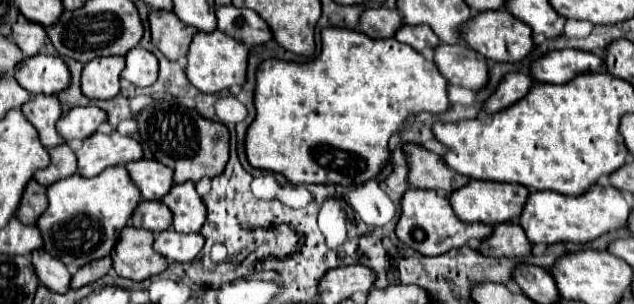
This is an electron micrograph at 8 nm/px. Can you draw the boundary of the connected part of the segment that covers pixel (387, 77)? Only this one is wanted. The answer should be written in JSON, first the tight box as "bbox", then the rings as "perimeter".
{"bbox":[247,27,451,187],"perimeter":[[[339,27],[323,29],[321,39],[323,49],[309,63],[267,59],[259,65],[255,89],[257,117],[247,129],[247,159],[255,169],[279,173],[293,185],[357,187],[379,177],[391,157],[389,137],[411,115],[435,115],[451,107],[447,95],[449,81],[433,61],[397,39],[371,39],[361,31]]]}

